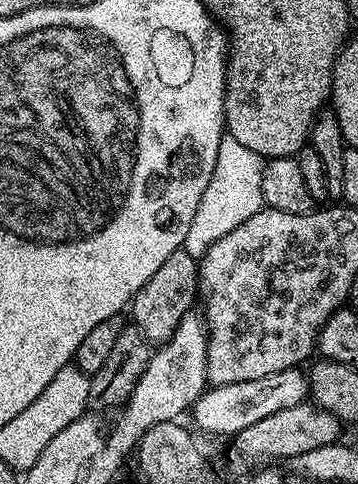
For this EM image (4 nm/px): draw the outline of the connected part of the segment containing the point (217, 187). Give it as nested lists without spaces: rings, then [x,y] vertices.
[[[223,135],[220,142],[220,154],[216,154],[216,170],[212,170],[212,178],[208,182],[208,190],[200,198],[200,206],[196,206],[196,218],[192,218],[192,226],[188,226],[188,234],[182,247],[188,254],[200,258],[212,246],[212,242],[220,242],[224,234],[236,230],[236,226],[248,222],[252,214],[262,211],[264,194],[260,190],[260,178],[264,178],[266,160],[256,150],[248,150],[241,142],[230,135]]]

